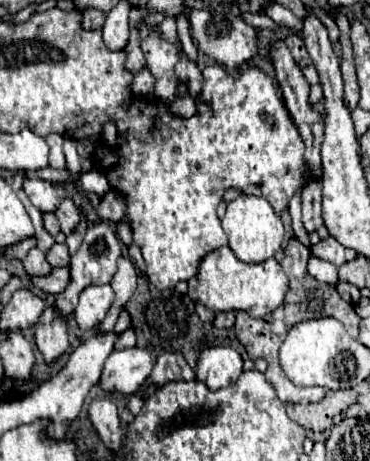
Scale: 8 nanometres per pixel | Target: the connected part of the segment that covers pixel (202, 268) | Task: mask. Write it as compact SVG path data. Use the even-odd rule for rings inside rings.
M221 247L205 255L199 263L197 275L189 281L189 297L195 303L203 303L211 311L247 311L255 319L273 313L283 303L285 293L287 275L283 273L277 259L249 265L239 261L229 247Z

